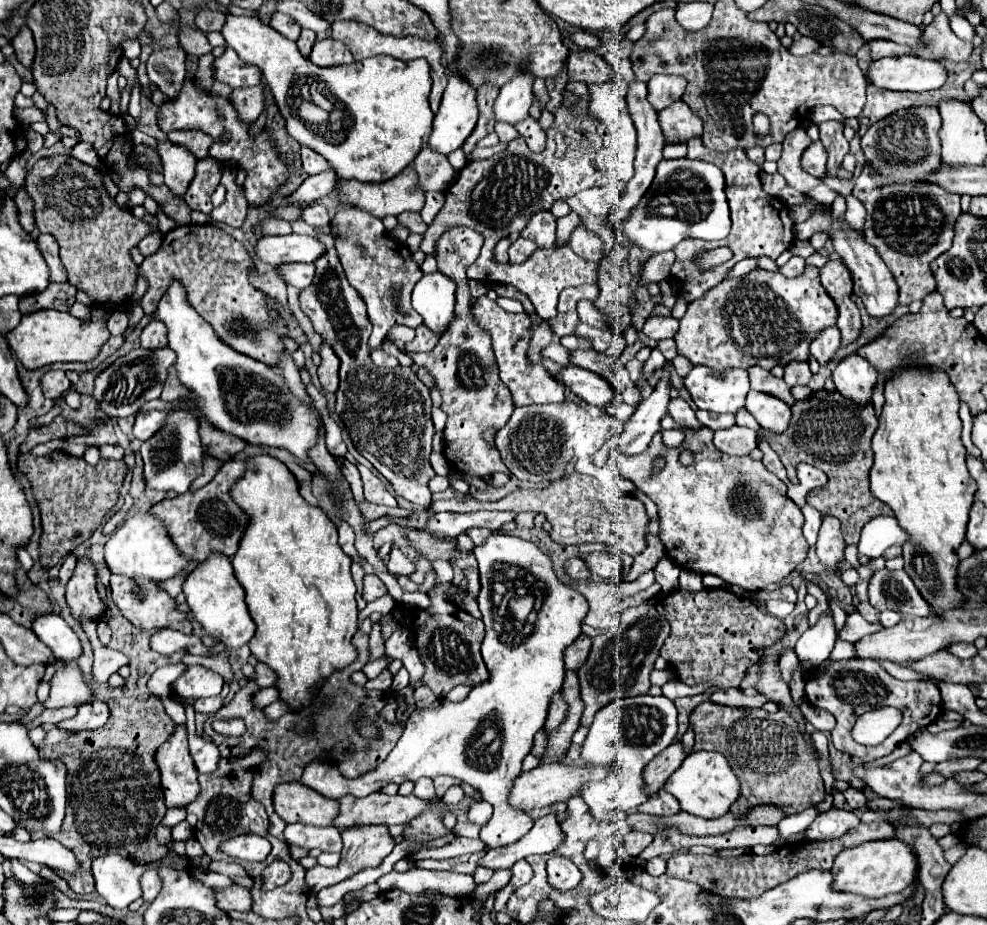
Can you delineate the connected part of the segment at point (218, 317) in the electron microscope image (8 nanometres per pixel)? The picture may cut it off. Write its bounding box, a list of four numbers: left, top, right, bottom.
[138,224,286,364]

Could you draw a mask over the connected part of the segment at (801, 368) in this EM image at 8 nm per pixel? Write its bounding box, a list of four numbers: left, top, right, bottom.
[784,360,812,386]

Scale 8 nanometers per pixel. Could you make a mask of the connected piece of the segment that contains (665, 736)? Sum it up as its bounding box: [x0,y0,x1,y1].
[580,694,678,820]

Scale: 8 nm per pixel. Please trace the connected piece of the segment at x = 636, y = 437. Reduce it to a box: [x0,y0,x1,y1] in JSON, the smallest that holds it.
[620,362,672,456]

